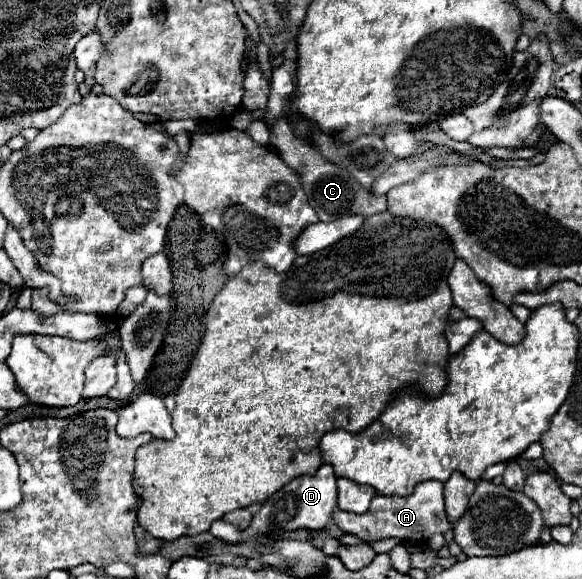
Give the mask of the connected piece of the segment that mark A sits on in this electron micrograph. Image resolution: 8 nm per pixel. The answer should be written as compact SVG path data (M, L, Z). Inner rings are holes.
M427 481L427 483L419 483L415 487L415 491L407 497L399 497L399 495L375 495L369 509L365 513L351 513L351 511L341 511L337 509L333 513L333 523L345 531L351 533L355 537L359 537L361 541L373 543L379 539L401 539L401 541L427 541L431 535L435 533L447 533L451 529L451 523L447 519L445 507L443 507L443 483L439 481Z

